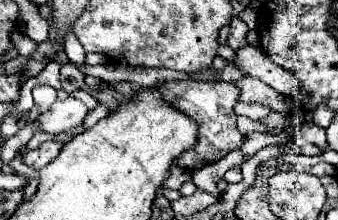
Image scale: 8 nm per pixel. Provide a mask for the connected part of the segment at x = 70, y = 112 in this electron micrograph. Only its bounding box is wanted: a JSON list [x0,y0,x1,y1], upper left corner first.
[38,95,88,133]

